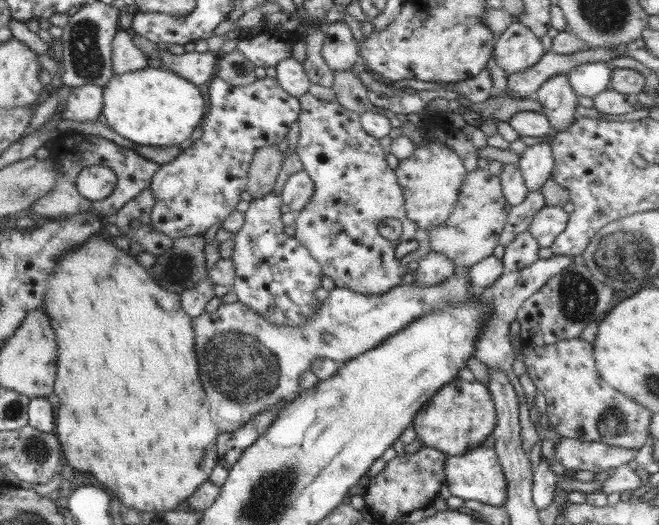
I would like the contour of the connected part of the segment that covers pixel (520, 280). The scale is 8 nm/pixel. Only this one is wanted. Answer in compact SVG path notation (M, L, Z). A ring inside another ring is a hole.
M552 256L548 260L536 260L534 264L518 271L504 271L504 273L494 282L494 285L488 286L486 288L481 288L479 296L483 302L491 305L493 310L491 311L491 316L486 322L485 328L479 331L478 342L476 342L476 348L474 350L474 357L476 357L480 362L483 362L489 368L494 368L494 370L502 370L505 372L508 381L511 383L515 394L518 396L519 408L518 408L518 418L520 420L520 434L522 436L522 449L526 454L530 454L532 448L537 443L540 438L536 431L535 425L531 421L529 405L527 399L525 398L525 392L519 381L518 376L514 373L512 369L513 348L511 342L511 332L509 330L510 324L516 319L518 310L522 307L525 300L539 292L556 274L564 271L570 263L572 263L574 257L568 256Z

